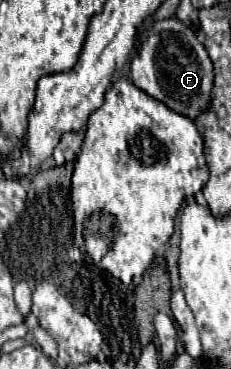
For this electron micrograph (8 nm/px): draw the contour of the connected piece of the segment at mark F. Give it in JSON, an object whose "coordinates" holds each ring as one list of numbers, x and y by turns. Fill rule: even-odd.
{"coordinates":[[169,17,165,21,153,21,147,29,141,31,137,55,139,59,131,63,131,81,139,89,191,119,195,119,199,111,207,109,213,85,211,59,205,47,199,45,197,35,191,27,175,17]]}

